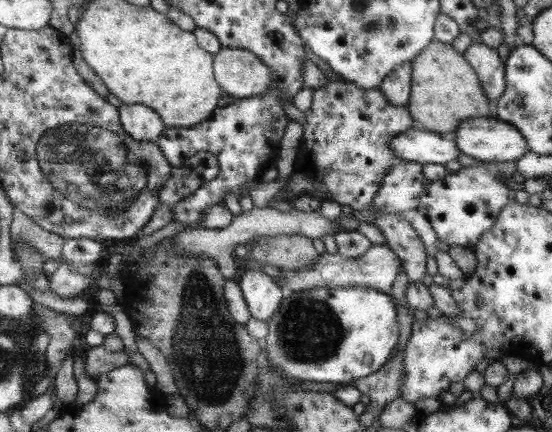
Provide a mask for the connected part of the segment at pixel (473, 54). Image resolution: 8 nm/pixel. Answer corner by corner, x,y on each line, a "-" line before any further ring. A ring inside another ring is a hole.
474,42
463,53
472,68
479,76
481,85
491,101
494,109
505,93
505,65
498,54
498,50
484,45
482,42

